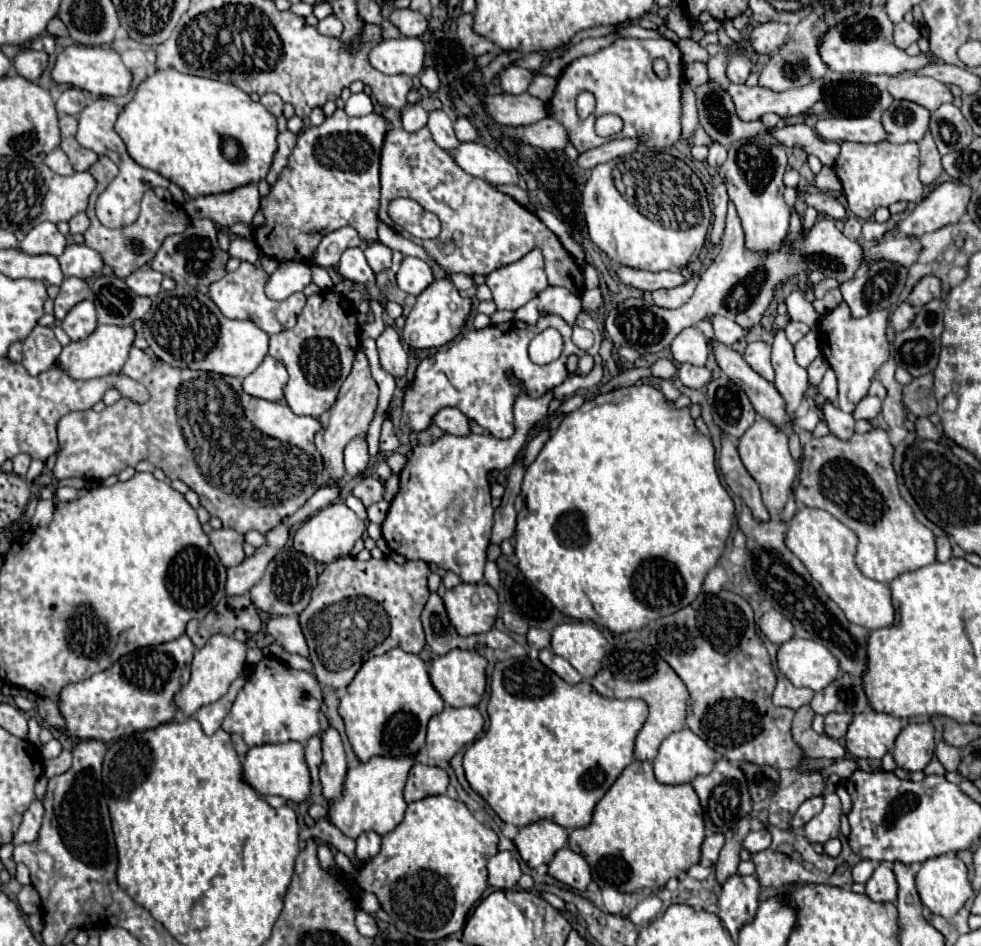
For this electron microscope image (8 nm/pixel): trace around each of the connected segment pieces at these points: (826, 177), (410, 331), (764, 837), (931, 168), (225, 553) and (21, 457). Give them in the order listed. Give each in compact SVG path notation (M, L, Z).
M822 166L822 170L814 176L814 186L818 190L830 190L830 192L840 192L842 184L838 182L838 176L834 174L832 166Z
M438 278L424 292L416 296L416 304L412 306L406 318L402 338L412 348L440 348L460 334L460 330L464 328L470 316L470 310L472 310L472 300L462 298L458 288L450 282L450 278Z
M764 828L764 830L758 830L758 832L750 832L746 838L744 838L744 848L754 854L754 852L760 852L760 850L766 850L770 846L772 838L770 838L770 832Z
M926 132L926 136L918 142L918 146L920 146L920 180L922 184L932 184L942 174L940 154L936 150L932 134Z
M222 528L222 530L212 530L210 534L210 542L216 548L216 554L220 556L222 564L226 568L230 566L238 566L246 556L242 550L244 544L244 536L238 534L236 530L230 528Z
M18 454L12 462L14 462L14 472L24 478L26 476L26 470L30 466L30 456L28 454Z

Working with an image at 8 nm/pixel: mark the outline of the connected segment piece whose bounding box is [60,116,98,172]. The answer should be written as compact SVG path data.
M62 116L60 118L60 130L62 130L62 144L60 144L60 148L70 158L74 170L76 172L84 172L98 160L98 154L88 150L88 148L82 148L76 142L76 126L78 126L78 122L76 122L74 116Z

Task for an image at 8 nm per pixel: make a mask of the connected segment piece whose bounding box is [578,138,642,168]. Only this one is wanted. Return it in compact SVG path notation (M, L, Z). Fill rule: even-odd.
M622 138L622 140L612 140L600 148L592 148L584 154L580 154L578 158L578 164L582 168L594 168L602 162L608 162L612 158L618 158L618 156L624 156L628 152L634 152L638 146L640 146L640 138Z

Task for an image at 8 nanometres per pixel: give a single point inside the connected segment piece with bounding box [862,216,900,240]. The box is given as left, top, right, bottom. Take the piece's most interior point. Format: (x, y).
(871, 230)

